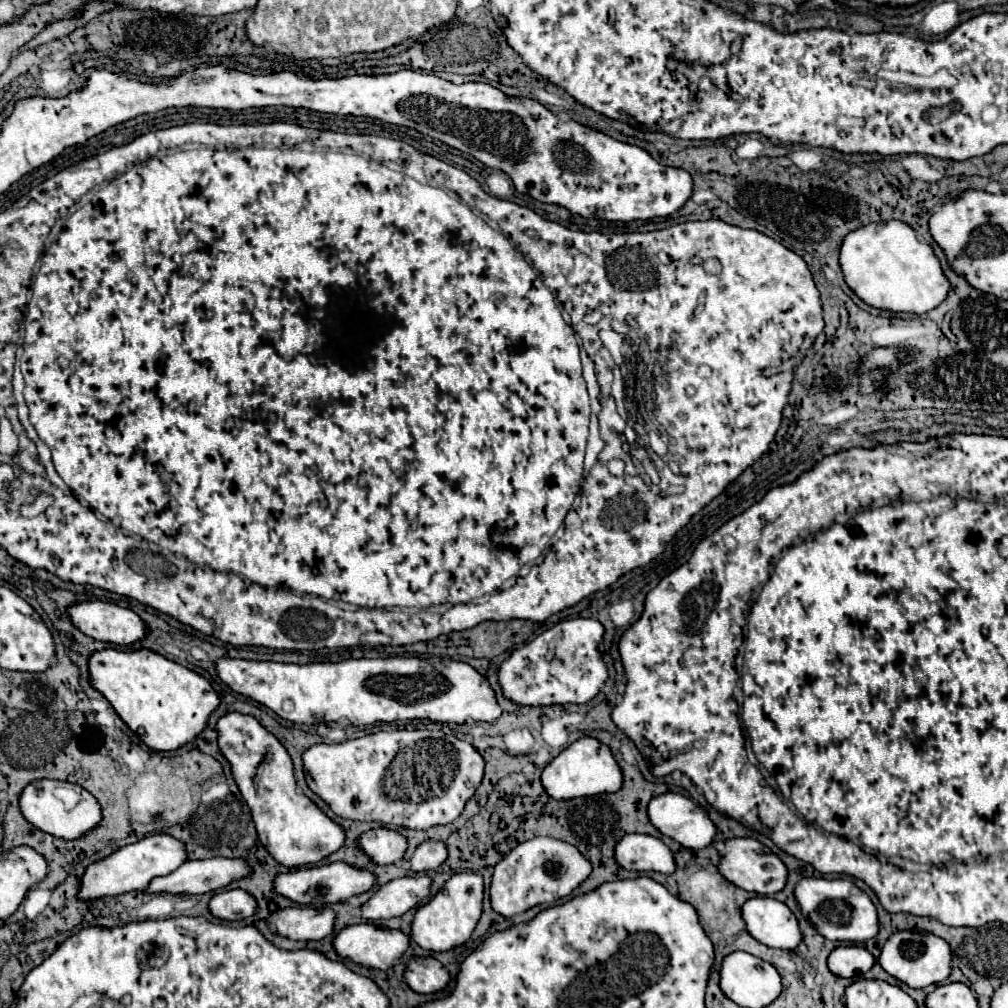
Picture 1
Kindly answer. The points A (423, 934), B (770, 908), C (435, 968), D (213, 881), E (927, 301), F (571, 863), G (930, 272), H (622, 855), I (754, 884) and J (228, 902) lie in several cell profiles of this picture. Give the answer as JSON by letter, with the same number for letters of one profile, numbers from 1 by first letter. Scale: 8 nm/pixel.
{"A":1,"B":2,"C":3,"D":4,"E":5,"F":6,"G":5,"H":7,"I":8,"J":9}

